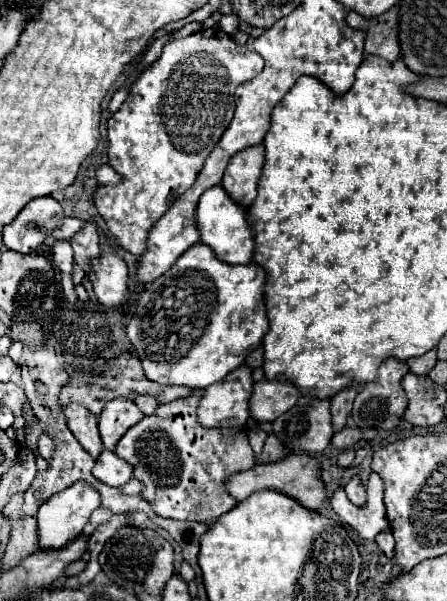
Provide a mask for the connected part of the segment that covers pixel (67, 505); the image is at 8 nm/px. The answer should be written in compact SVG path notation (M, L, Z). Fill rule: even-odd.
M78 481L72 487L52 495L48 501L42 503L38 509L38 537L40 537L40 547L42 549L60 549L68 545L76 535L80 535L90 519L90 513L98 509L102 503L100 491L92 487L86 481Z

